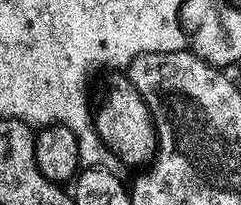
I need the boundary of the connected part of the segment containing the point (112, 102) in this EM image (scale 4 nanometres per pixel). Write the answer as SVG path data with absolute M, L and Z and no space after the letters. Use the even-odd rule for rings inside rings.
M116 72L100 107L94 110L96 137L110 152L114 152L117 163L144 168L156 157L156 125L152 122L152 113L146 108L138 88L123 73Z

